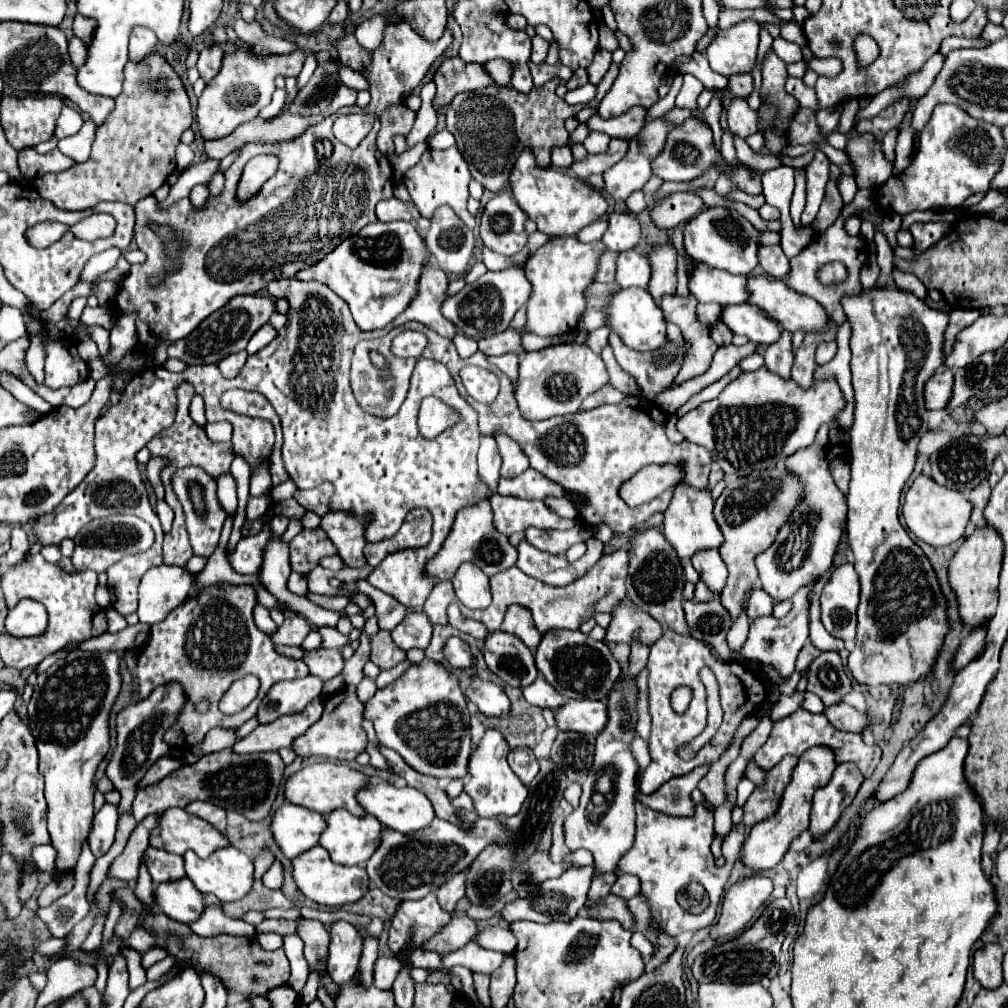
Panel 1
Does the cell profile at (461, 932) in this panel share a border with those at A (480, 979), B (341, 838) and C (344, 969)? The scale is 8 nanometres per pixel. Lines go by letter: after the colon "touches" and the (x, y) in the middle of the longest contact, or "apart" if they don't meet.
A: apart
B: apart
C: apart

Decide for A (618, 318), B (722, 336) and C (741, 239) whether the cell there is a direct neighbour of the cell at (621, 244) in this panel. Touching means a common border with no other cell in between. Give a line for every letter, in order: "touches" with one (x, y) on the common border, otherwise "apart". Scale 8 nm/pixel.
A: apart
B: apart
C: apart

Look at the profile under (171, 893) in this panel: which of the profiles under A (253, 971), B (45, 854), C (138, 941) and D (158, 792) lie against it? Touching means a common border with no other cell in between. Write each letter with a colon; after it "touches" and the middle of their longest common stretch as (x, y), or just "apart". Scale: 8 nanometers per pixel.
A: touches (169, 916)
B: apart
C: apart
D: apart

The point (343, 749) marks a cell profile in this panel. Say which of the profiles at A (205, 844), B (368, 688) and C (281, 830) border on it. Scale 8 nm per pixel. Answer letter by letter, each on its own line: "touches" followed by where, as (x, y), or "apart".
A: apart
B: touches (357, 695)
C: apart

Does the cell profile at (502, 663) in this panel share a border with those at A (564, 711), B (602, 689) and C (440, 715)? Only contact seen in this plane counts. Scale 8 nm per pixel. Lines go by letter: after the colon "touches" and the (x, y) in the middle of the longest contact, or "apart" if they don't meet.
A: apart
B: touches (535, 663)
C: apart

